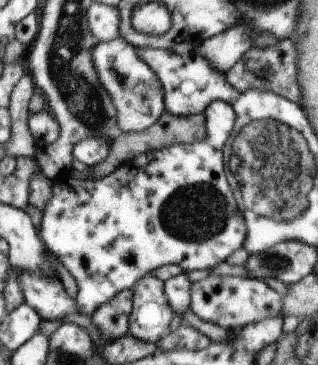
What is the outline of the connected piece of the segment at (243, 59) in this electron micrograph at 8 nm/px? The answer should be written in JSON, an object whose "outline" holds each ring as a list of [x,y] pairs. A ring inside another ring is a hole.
{"outline":[[[282,40],[282,42],[270,44],[266,48],[252,46],[248,52],[244,52],[238,58],[238,62],[232,68],[228,68],[224,78],[238,92],[264,90],[264,92],[278,94],[300,106],[300,90],[296,86],[296,50],[294,50],[294,44],[290,44],[290,40]]]}

